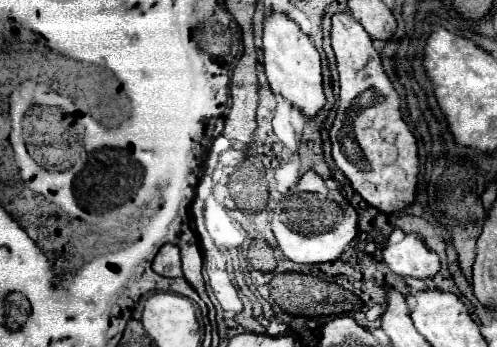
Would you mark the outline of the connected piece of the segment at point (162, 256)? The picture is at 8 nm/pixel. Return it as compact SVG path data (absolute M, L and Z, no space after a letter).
M172 243L162 245L162 249L158 251L152 269L162 275L162 277L184 277L182 273L182 261L180 261L180 249Z

